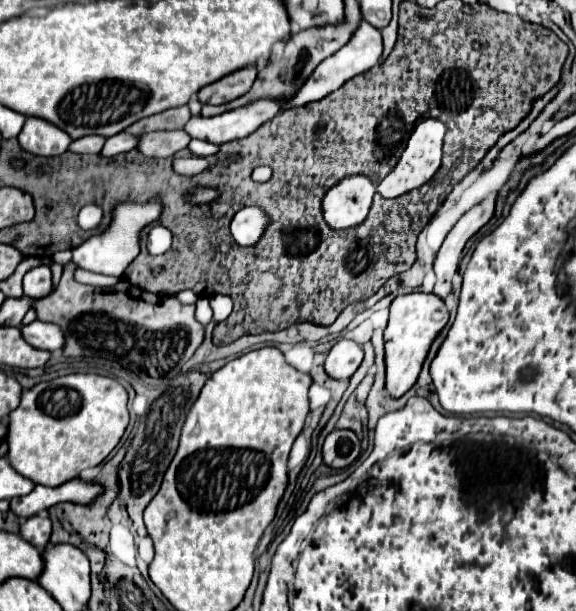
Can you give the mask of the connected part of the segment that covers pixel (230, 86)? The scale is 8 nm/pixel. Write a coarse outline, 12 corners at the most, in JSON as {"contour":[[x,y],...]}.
{"contour":[[255,66],[221,78],[197,92],[201,104],[213,106],[249,92]]}

